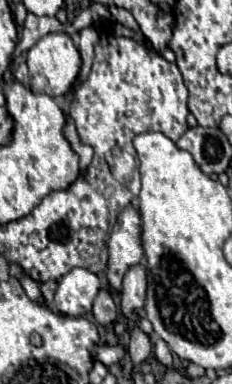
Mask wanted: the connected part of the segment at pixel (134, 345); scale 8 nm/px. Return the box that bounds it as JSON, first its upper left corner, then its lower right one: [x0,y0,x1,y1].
[128,330,152,364]

